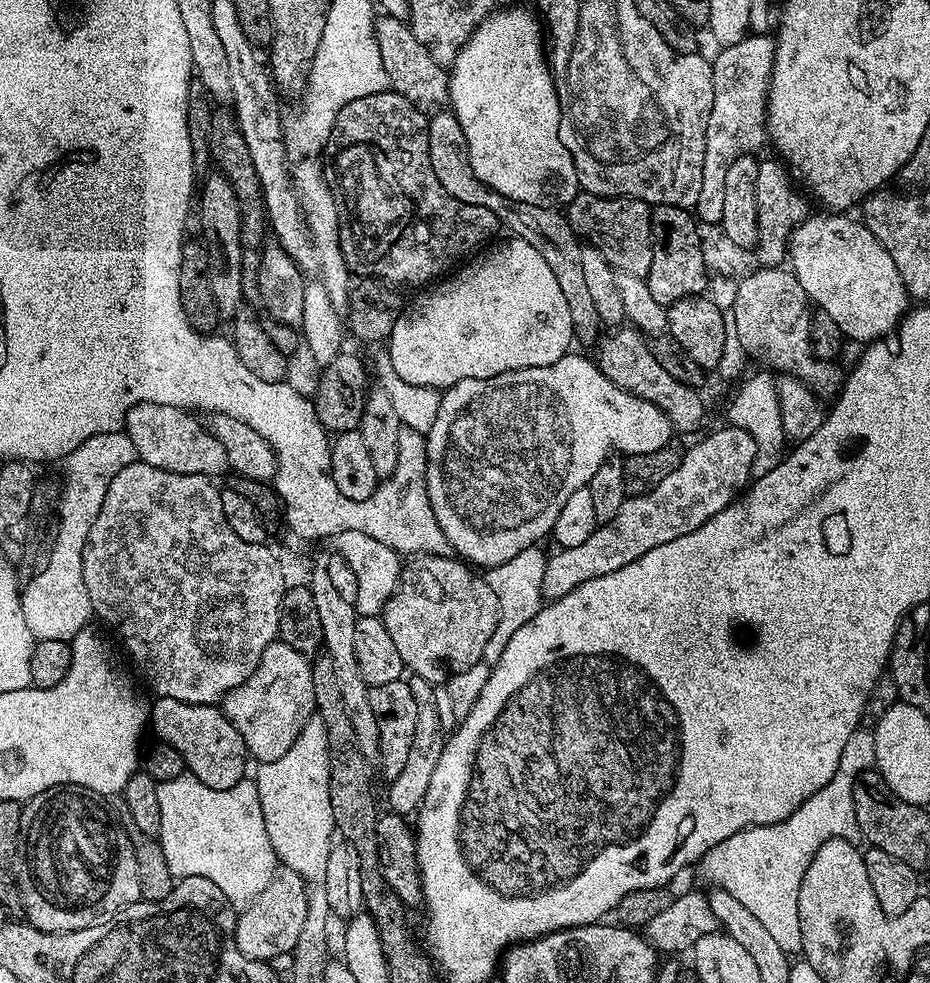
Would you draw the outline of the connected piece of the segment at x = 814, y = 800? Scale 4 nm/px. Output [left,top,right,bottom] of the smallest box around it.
[698,726,874,954]

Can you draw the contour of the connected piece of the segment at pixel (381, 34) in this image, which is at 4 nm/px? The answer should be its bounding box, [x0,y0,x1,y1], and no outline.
[376,14,448,110]

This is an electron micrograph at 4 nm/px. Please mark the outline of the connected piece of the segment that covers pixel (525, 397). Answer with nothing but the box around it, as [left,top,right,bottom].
[426,354,670,570]

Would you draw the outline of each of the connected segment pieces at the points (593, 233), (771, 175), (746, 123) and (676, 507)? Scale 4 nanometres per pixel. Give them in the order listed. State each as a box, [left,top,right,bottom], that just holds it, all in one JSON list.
[[566,191,652,277],[754,158,810,265],[694,34,777,225],[542,427,755,600]]

